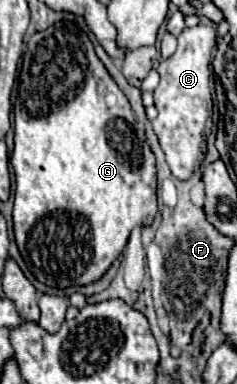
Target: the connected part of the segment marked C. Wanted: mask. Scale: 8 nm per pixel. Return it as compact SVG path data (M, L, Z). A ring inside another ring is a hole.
M199 23L197 27L191 29L183 29L183 33L177 37L177 51L171 59L167 59L165 63L157 65L157 71L161 75L161 83L157 85L157 89L153 91L155 95L155 107L159 111L157 119L153 121L153 131L159 137L161 149L165 153L167 165L171 169L171 173L177 179L189 179L201 165L205 151L207 151L207 135L211 133L213 127L213 99L211 99L211 89L209 89L209 63L211 63L211 53L215 47L215 27L211 25L203 25Z

